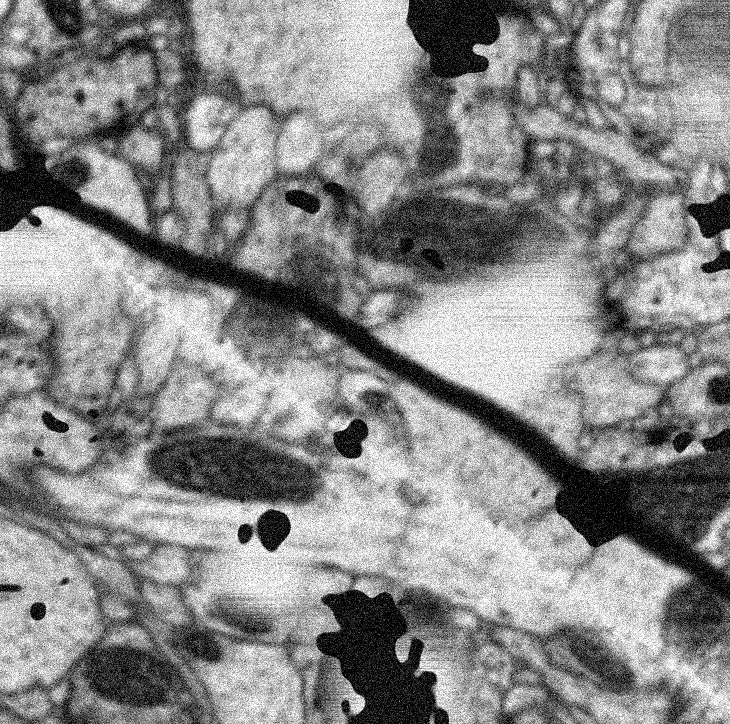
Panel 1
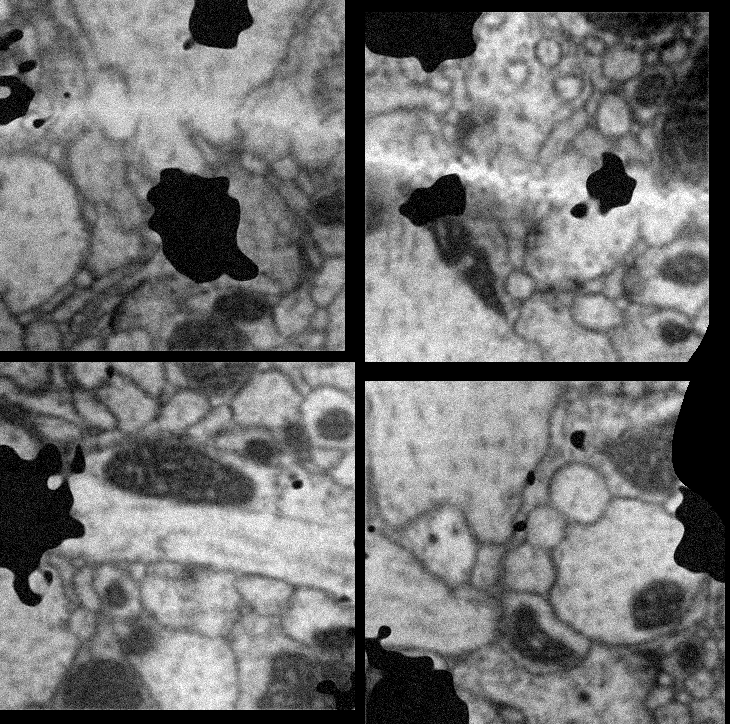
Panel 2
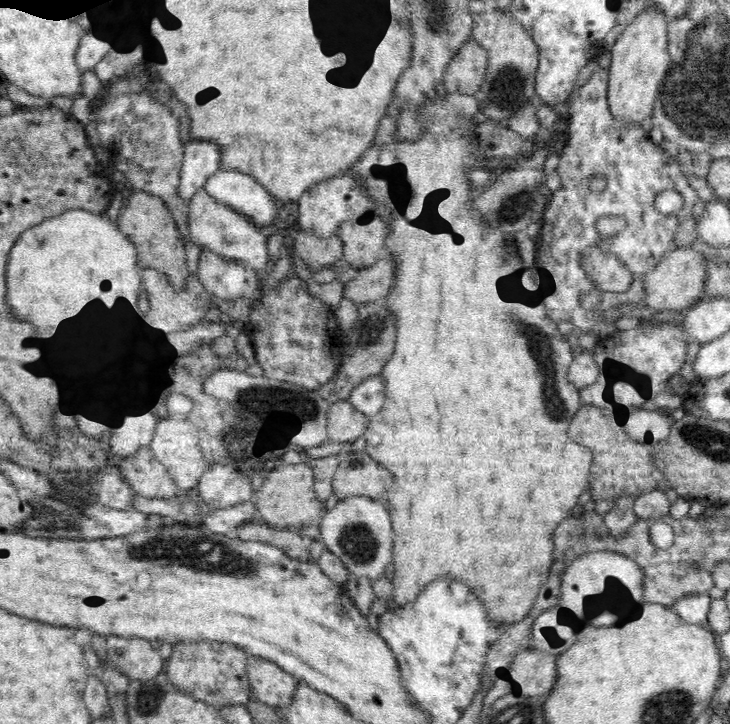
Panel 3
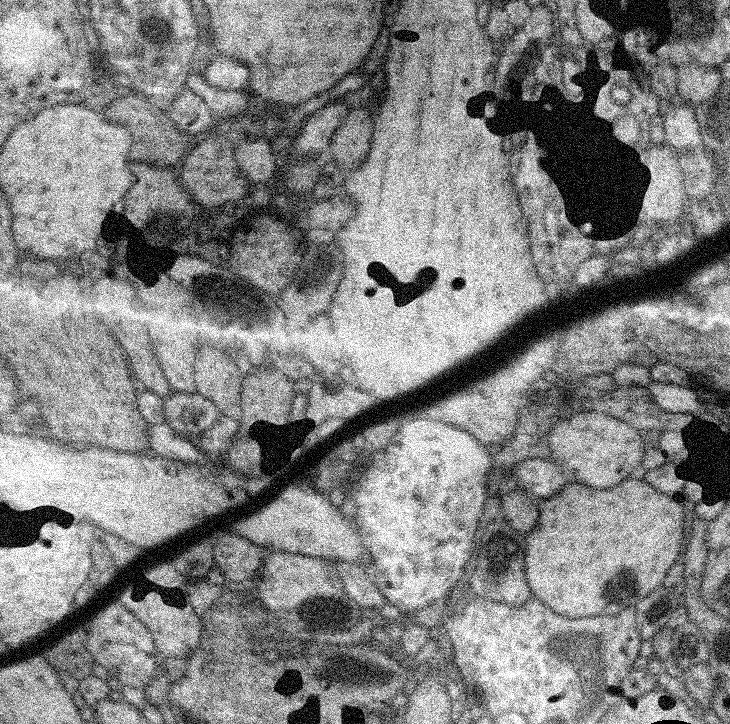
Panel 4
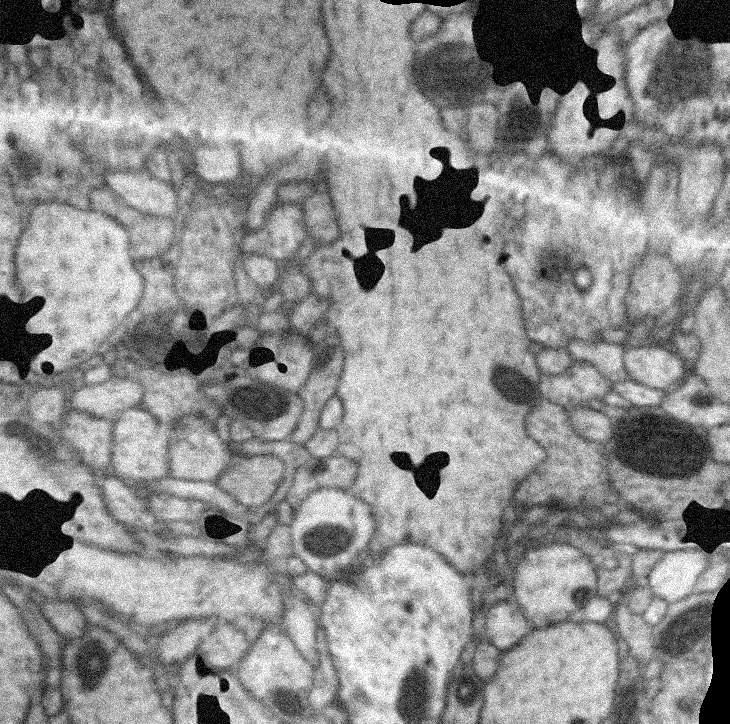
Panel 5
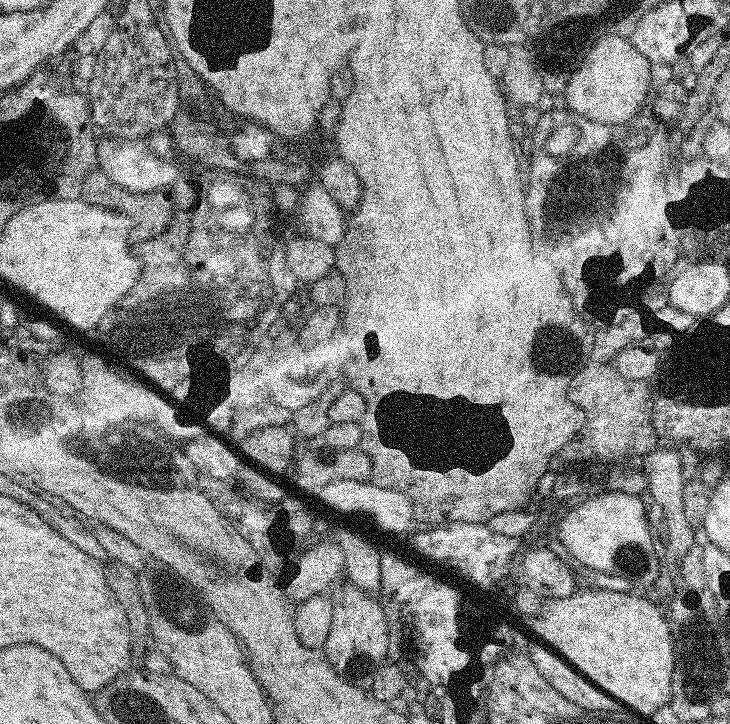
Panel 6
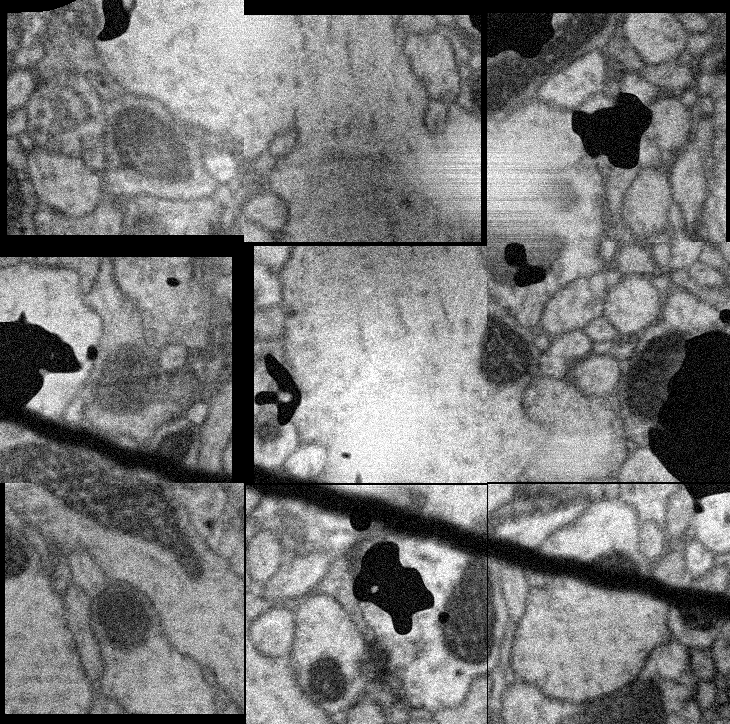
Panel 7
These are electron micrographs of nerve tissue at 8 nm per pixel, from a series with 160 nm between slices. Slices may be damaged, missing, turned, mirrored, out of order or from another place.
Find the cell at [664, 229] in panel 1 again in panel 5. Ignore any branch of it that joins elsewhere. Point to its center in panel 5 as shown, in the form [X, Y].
[653, 286]

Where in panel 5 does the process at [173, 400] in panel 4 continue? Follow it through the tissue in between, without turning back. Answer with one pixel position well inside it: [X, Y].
[204, 491]

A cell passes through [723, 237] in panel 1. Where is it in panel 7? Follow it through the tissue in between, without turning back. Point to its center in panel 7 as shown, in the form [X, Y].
[633, 304]

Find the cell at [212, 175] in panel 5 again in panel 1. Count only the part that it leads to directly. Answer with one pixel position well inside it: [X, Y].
[208, 121]

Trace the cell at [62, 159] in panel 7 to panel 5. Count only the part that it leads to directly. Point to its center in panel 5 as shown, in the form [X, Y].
[147, 195]

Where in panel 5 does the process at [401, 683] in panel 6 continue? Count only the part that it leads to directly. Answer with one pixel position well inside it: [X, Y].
[326, 682]

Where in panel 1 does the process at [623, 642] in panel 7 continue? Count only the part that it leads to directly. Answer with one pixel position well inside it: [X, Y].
[675, 574]

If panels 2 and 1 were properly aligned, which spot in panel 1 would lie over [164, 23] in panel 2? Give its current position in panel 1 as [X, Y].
[290, 10]

